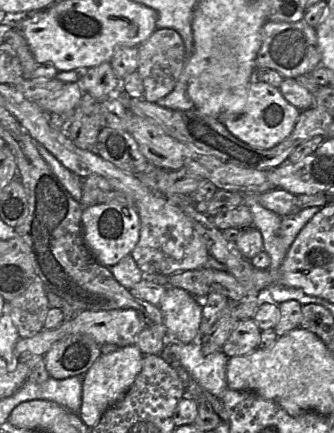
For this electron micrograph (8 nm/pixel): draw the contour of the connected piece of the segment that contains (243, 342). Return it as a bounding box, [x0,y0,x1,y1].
[222,319,261,358]

